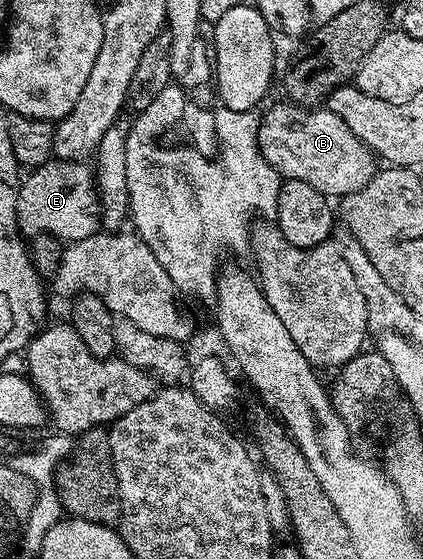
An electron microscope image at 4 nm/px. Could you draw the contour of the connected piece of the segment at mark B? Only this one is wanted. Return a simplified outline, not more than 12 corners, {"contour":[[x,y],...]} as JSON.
{"contour":[[287,100],[256,134],[281,179],[340,200],[378,158],[342,116]]}

